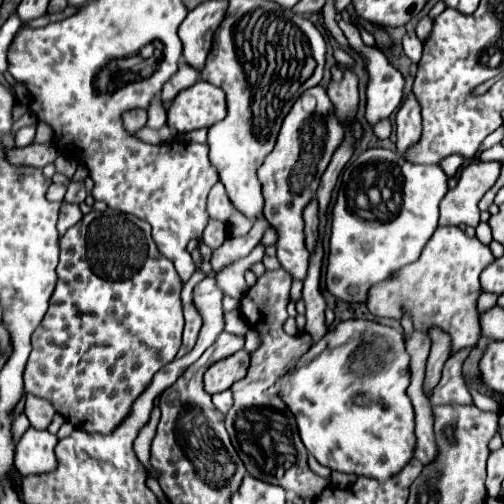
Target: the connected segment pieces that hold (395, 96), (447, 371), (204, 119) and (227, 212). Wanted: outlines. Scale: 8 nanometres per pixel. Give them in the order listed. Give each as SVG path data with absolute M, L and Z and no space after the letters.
M341 20L339 26L345 32L349 46L367 60L367 72L371 76L369 86L367 86L367 120L369 120L369 124L389 118L403 102L403 88L405 88L403 74L395 66L391 66L391 62L379 48L365 46L359 30L353 24Z
M469 348L453 354L445 366L443 366L443 376L437 388L433 390L431 404L473 404L473 396L465 384L465 378L461 374L461 364L467 358Z
M197 80L173 100L167 112L167 124L177 132L191 132L197 128L209 128L225 116L227 106L223 90L205 80Z
M217 182L211 192L209 192L209 202L207 202L207 212L211 218L217 218L221 222L227 222L229 216L233 214L233 204L225 192L225 186L221 182Z

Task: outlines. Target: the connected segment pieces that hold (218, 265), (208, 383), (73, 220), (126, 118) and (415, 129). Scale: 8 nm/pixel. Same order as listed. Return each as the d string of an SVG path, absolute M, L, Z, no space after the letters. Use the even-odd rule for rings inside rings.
M259 216L257 222L253 224L251 232L247 236L241 236L241 238L227 238L213 254L211 258L211 266L213 266L213 272L219 272L223 266L247 256L263 238L263 232L265 228L269 226L269 222L265 220L265 216Z
M237 352L229 358L215 362L205 372L205 392L213 396L217 392L229 390L237 380L245 378L247 368L249 368L249 354L247 352Z
M61 202L61 210L59 210L59 224L57 224L57 228L59 228L59 234L63 236L65 232L67 232L67 228L71 228L73 224L77 224L79 220L81 220L81 210L79 210L79 206L77 204L69 204L69 202Z
M135 108L135 110L127 110L123 112L123 128L133 134L135 130L143 128L145 126L145 120L147 120L147 110L141 110L141 108Z
M409 94L399 108L399 122L397 122L397 152L405 154L413 144L421 138L421 108L413 94Z

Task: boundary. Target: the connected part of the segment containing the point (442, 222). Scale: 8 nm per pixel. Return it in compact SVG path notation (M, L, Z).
M475 160L463 168L457 186L451 188L441 200L439 226L477 226L479 200L495 184L499 176L499 162Z

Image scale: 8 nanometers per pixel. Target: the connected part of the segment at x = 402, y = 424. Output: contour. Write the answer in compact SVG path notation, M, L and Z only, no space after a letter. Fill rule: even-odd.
M341 322L285 374L285 380L281 380L281 400L297 416L301 440L319 464L383 482L413 458L415 436L413 406L405 392L409 386L405 340L389 326L379 326L379 336L389 340L393 360L375 374L355 374L351 372L351 358L365 340L355 322Z

